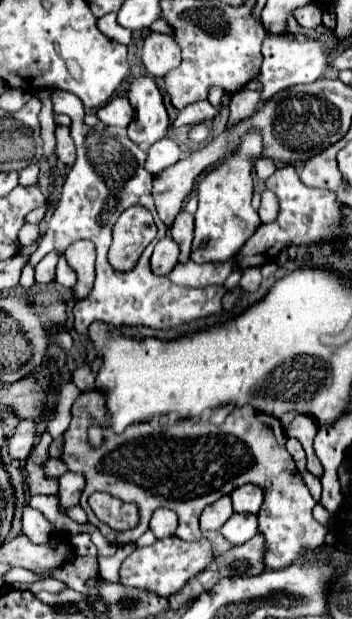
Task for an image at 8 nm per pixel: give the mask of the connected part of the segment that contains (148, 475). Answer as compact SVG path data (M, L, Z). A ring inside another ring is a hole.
M96 392L96 404L92 398L86 400L84 394L78 398L72 410L70 428L64 432L62 462L68 466L68 472L76 472L86 478L80 506L86 510L90 524L94 524L110 544L122 546L136 542L148 530L148 520L160 506L178 514L178 538L188 542L202 540L198 516L204 506L222 498L224 486L242 484L256 484L264 490L264 504L258 512L258 530L266 542L264 564L271 570L289 566L298 556L308 550L316 550L324 542L324 534L328 530L312 516L316 500L312 498L302 474L284 446L286 434L278 418L270 414L256 414L250 406L242 406L240 410L234 408L220 426L212 426L204 420L184 420L160 432L152 424L142 424L130 426L128 432L116 436L108 430L108 426L104 426L102 416L104 400L100 398L100 392ZM92 418L100 422L106 436L106 444L98 450L88 444L88 424ZM96 490L108 492L126 502L134 502L140 510L140 522L136 528L116 532L108 530L106 524L96 522L94 512L88 506L88 496Z

